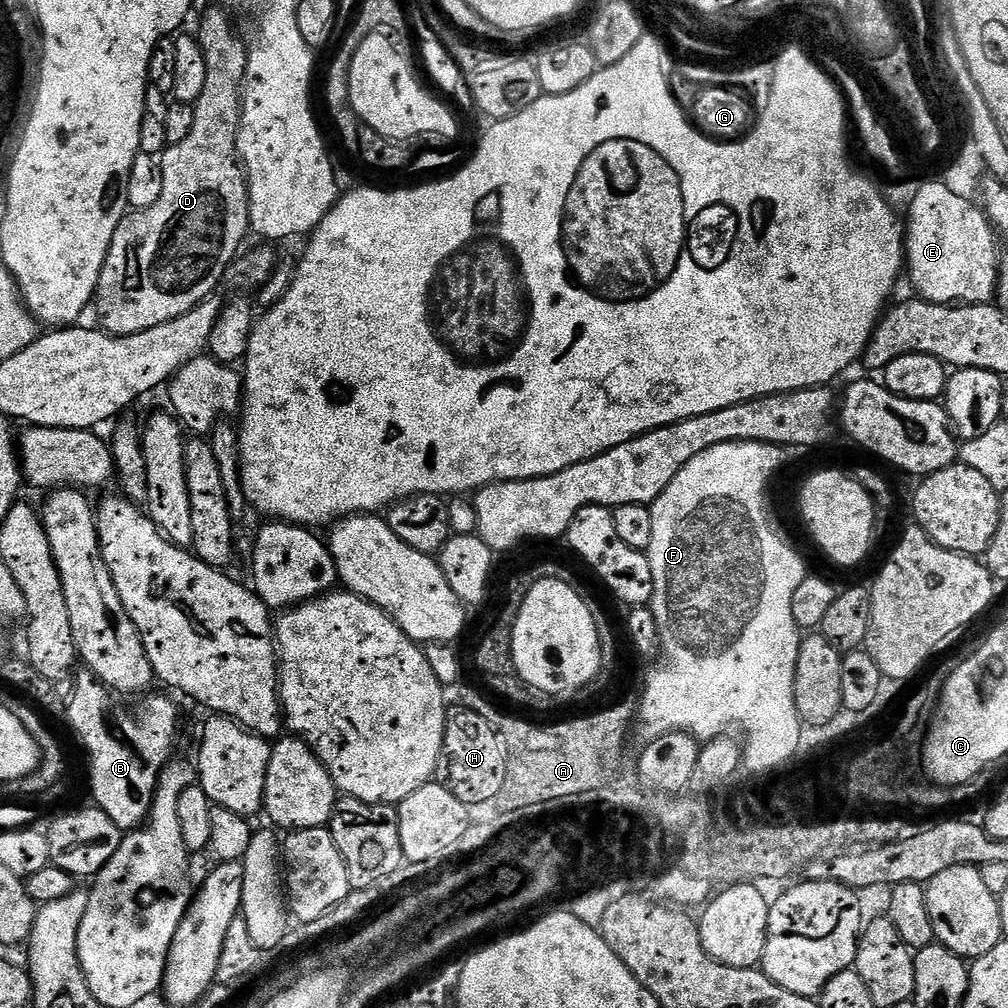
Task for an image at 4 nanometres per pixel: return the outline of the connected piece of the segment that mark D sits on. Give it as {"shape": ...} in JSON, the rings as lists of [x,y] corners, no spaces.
{"shape":[[[212,8],[200,20],[200,32],[198,39],[202,46],[202,58],[206,58],[206,83],[202,86],[202,94],[198,94],[194,105],[194,124],[190,129],[190,134],[182,142],[169,144],[160,156],[162,166],[162,195],[154,206],[149,208],[137,208],[129,211],[128,215],[122,218],[118,230],[114,230],[114,242],[110,242],[110,250],[106,254],[106,262],[102,266],[102,274],[98,278],[96,287],[96,298],[94,301],[94,312],[100,319],[99,327],[110,336],[133,336],[142,330],[150,330],[154,326],[162,326],[162,322],[177,320],[182,314],[186,314],[194,306],[198,306],[203,300],[209,299],[212,292],[227,277],[228,268],[232,261],[236,259],[241,251],[240,243],[244,240],[244,235],[249,235],[250,225],[248,223],[248,181],[246,173],[242,167],[240,153],[236,151],[238,134],[240,133],[240,109],[242,107],[242,93],[244,91],[244,75],[248,65],[249,45],[240,41],[238,33],[232,29],[232,20],[220,8]]]}

